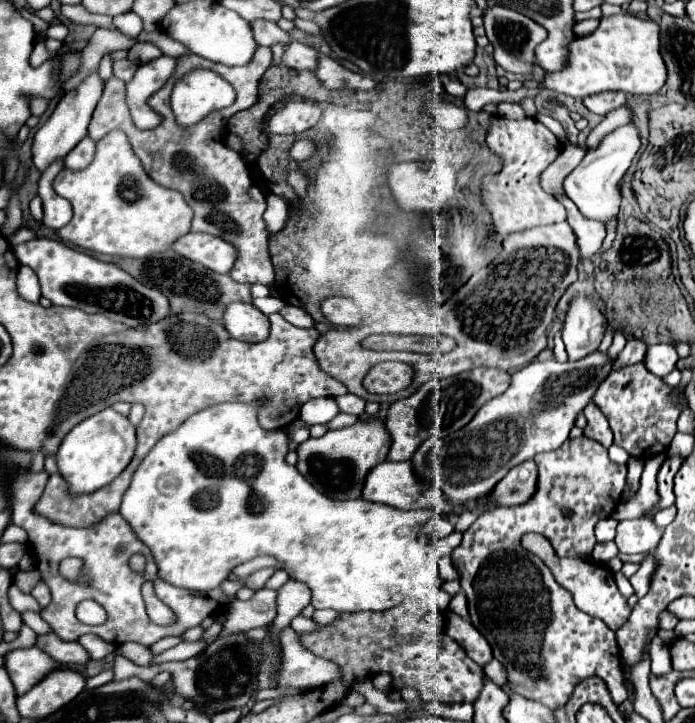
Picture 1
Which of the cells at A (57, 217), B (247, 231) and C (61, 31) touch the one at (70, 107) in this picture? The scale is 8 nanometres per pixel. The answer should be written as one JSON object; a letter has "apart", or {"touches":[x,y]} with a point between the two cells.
{"A":{"touches":[51,164]},"B":{"touches":[94,109]},"C":"apart"}

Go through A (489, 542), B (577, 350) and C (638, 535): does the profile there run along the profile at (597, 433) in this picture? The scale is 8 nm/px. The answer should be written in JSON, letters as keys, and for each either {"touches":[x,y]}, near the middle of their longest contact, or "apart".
{"A":{"touches":[595,440]},"B":"apart","C":"apart"}

